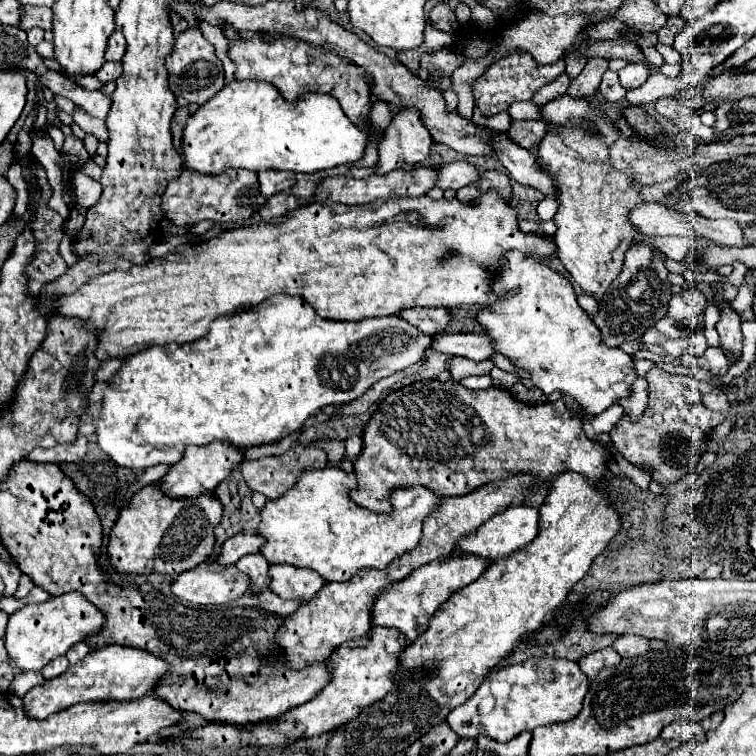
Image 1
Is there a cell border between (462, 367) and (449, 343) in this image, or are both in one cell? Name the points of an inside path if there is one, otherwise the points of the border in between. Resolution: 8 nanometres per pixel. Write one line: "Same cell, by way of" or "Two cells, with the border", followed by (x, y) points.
Two cells, with the border (452, 357), (469, 358), (469, 360), (474, 360), (478, 363), (486, 362), (487, 360), (491, 361)

